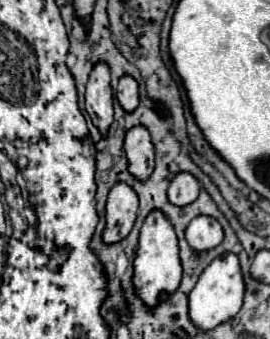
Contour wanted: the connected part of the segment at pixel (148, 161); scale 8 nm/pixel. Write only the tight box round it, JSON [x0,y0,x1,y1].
[125,126,153,180]

